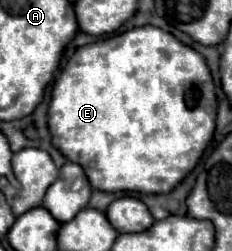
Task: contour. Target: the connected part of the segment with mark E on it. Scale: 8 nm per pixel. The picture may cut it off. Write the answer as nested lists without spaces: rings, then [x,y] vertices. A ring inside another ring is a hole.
[[[152,25],[80,47],[56,79],[48,107],[54,147],[84,169],[94,189],[110,193],[170,193],[196,167],[214,135],[214,121],[216,95],[204,57]]]

